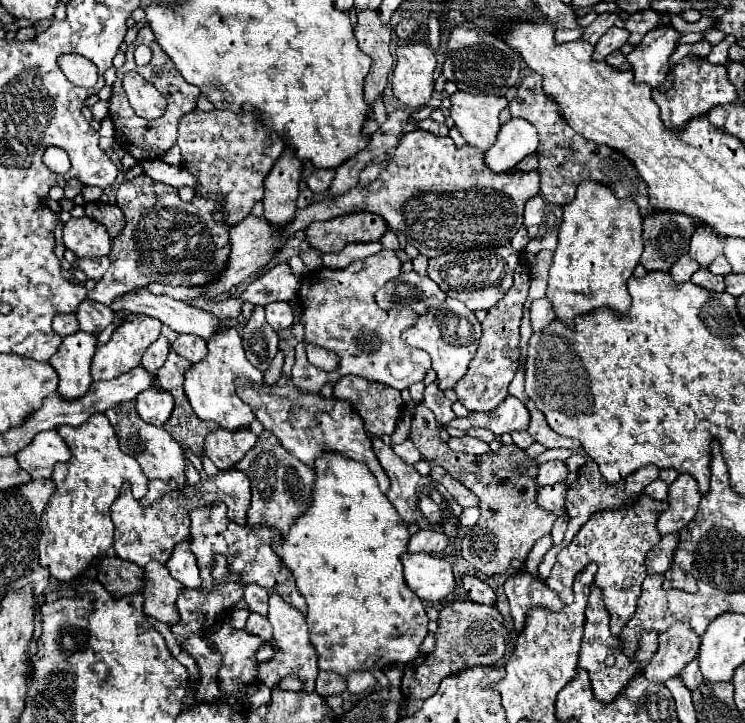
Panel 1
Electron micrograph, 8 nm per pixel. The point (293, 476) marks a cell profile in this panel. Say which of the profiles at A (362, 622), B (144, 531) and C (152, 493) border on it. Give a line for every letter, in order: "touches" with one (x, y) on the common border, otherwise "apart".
A: touches (307, 506)
B: touches (250, 491)
C: apart

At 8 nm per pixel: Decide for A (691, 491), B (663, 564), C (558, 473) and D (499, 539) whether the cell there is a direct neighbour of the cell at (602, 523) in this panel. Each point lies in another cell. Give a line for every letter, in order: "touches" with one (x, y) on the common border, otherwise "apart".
A: touches (659, 516)
B: touches (647, 554)
C: apart
D: apart

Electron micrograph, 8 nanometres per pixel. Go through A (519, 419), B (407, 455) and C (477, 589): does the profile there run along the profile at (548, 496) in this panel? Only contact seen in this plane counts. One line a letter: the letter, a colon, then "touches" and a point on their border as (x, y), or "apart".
A: apart
B: apart
C: apart

